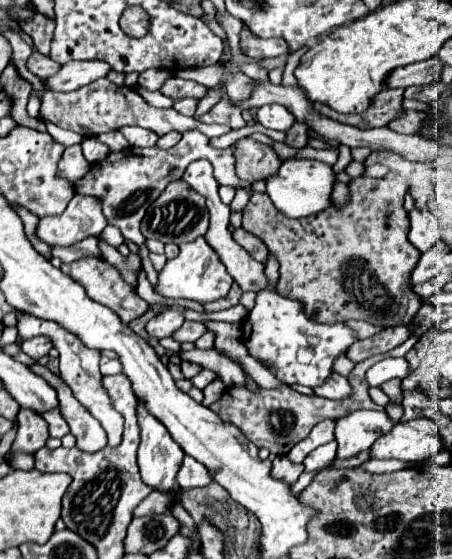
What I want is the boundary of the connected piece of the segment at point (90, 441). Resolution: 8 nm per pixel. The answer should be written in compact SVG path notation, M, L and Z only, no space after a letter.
M37 362L31 364L31 370L35 374L39 374L43 380L47 380L57 390L61 414L67 420L67 424L71 428L71 434L77 438L77 448L87 450L87 452L101 450L107 444L105 430L101 428L101 424L87 410L83 410L83 406L79 406L79 402L75 400L71 390L67 390L67 384L63 382L63 378L59 378L47 366L41 366Z

